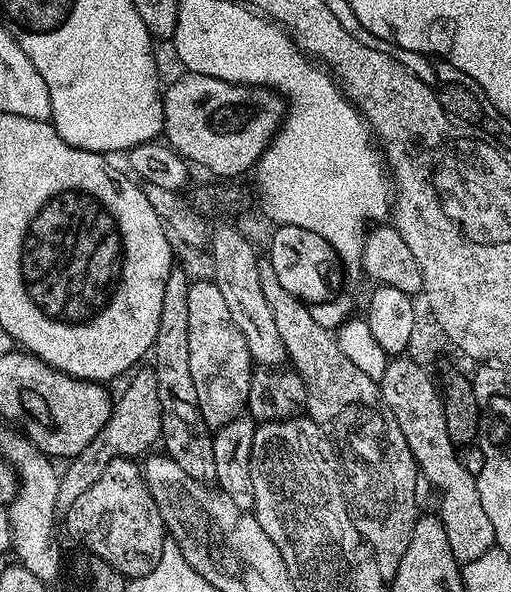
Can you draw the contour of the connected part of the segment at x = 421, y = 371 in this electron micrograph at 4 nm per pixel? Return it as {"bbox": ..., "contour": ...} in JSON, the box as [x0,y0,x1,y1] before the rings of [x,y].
{"bbox":[378,357,495,565],"contour":[[[395,357],[390,360],[385,369],[384,377],[378,382],[379,392],[383,394],[385,405],[393,413],[397,425],[401,425],[401,433],[405,433],[405,441],[415,458],[415,465],[419,468],[422,478],[428,479],[433,486],[439,487],[439,520],[445,525],[445,537],[449,537],[449,549],[453,549],[453,557],[461,565],[469,561],[477,561],[481,553],[495,547],[495,534],[489,516],[481,506],[476,476],[465,464],[459,460],[456,443],[449,437],[449,429],[445,429],[445,413],[443,412],[443,397],[440,388],[431,380],[430,370],[426,366],[417,364],[408,357]]]}

